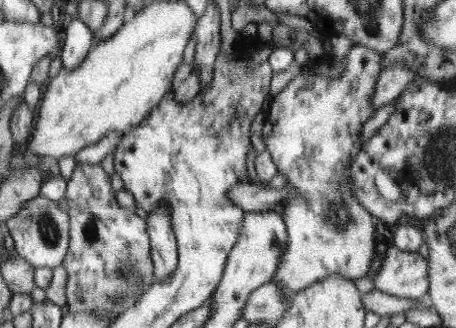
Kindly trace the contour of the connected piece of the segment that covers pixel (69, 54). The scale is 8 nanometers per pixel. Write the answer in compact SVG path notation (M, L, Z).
M80 18L66 20L60 28L64 34L62 65L72 71L84 61L88 51L91 51L94 33Z

